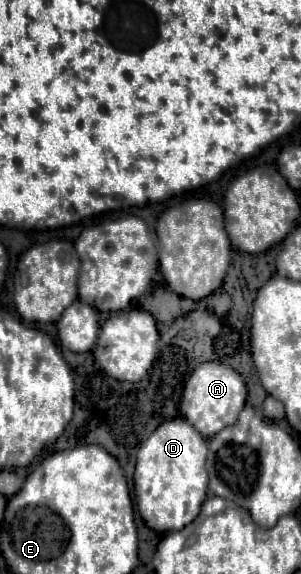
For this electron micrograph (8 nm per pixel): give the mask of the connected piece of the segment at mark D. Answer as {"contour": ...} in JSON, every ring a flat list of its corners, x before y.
{"contour":[[176,417,170,421,164,421,138,449,136,455,136,471,134,471,134,493,136,493,136,505,138,511,146,523,146,527,154,529,156,533,168,533,168,531,180,531,188,523,196,519,200,513,200,507,208,493,208,475,204,469,206,463,206,439,184,419]]}

